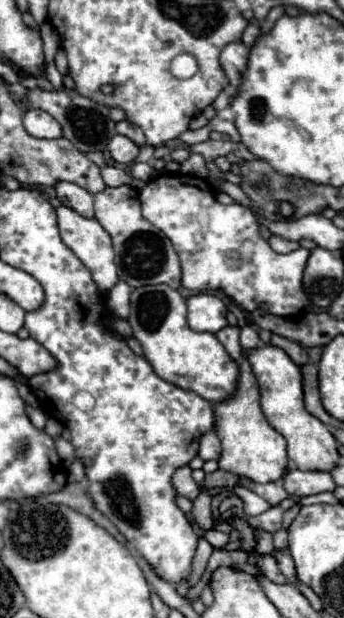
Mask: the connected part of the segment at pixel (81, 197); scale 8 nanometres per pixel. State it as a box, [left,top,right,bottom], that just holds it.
[57,183,93,217]

